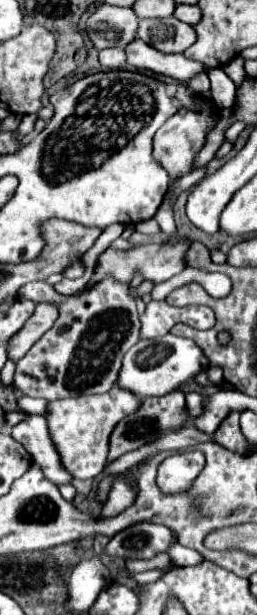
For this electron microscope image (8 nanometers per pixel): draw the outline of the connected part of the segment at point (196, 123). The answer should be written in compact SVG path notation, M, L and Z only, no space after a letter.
M197 97L201 103L201 113L193 113L185 107L179 107L179 111L165 121L165 125L155 133L153 139L153 157L167 169L167 173L171 177L183 177L185 173L191 171L191 163L195 153L203 147L205 143L205 135L207 131L215 125L217 117L219 117L219 107L213 101L205 101L201 97Z

